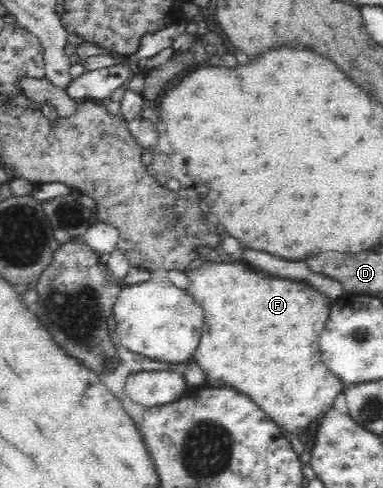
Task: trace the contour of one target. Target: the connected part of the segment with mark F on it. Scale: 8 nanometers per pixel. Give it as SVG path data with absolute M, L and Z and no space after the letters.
M238 257L233 263L216 262L213 263L213 265L203 265L199 269L193 269L186 273L190 279L186 291L205 313L205 324L200 335L198 346L194 351L193 361L201 366L201 369L207 376L217 379L217 381L229 383L229 387L234 387L237 390L241 389L241 393L244 393L249 396L249 398L253 399L253 401L257 402L257 406L265 410L267 415L270 418L273 418L273 421L275 421L277 425L281 425L289 435L293 435L293 437L305 436L307 429L311 427L313 421L325 417L325 415L333 409L335 399L339 397L339 393L341 393L342 390L341 380L336 375L333 375L333 373L321 363L319 349L315 347L315 341L317 341L317 345L319 345L319 333L324 329L326 321L329 319L333 302L305 282L296 282L289 279L283 281L283 279L273 279L273 277L265 277L265 275L259 275L259 273L260 272L249 269L249 267L247 267L242 260L238 259Z

